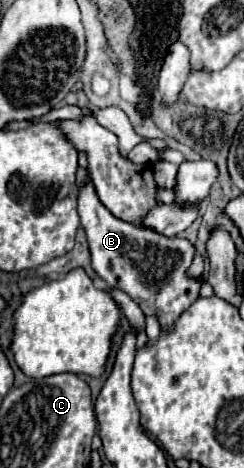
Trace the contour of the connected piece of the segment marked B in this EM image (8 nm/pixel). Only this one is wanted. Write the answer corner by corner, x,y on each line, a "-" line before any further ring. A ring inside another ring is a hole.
91,179
79,191
79,217
91,249
91,265
107,281
109,287
123,289
145,315
157,315
163,329
171,329
173,321
199,297
201,283
187,277
195,247
187,239
163,237
153,229
143,229
113,217
99,201

